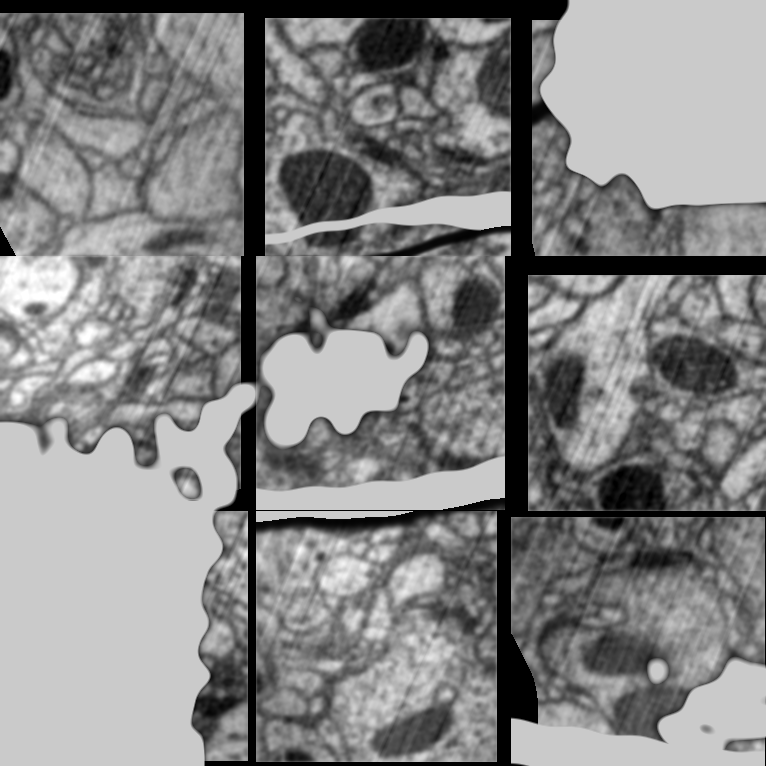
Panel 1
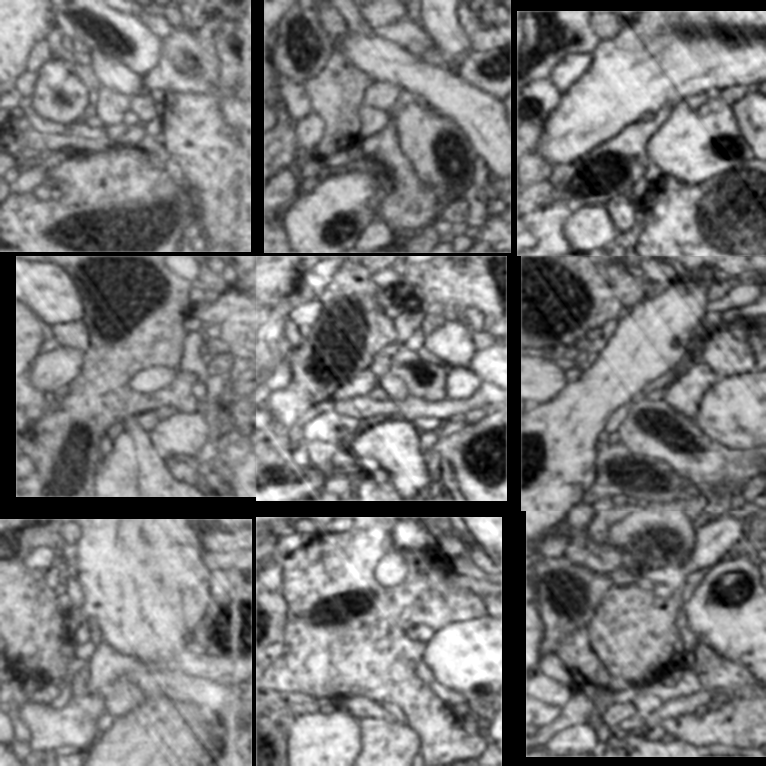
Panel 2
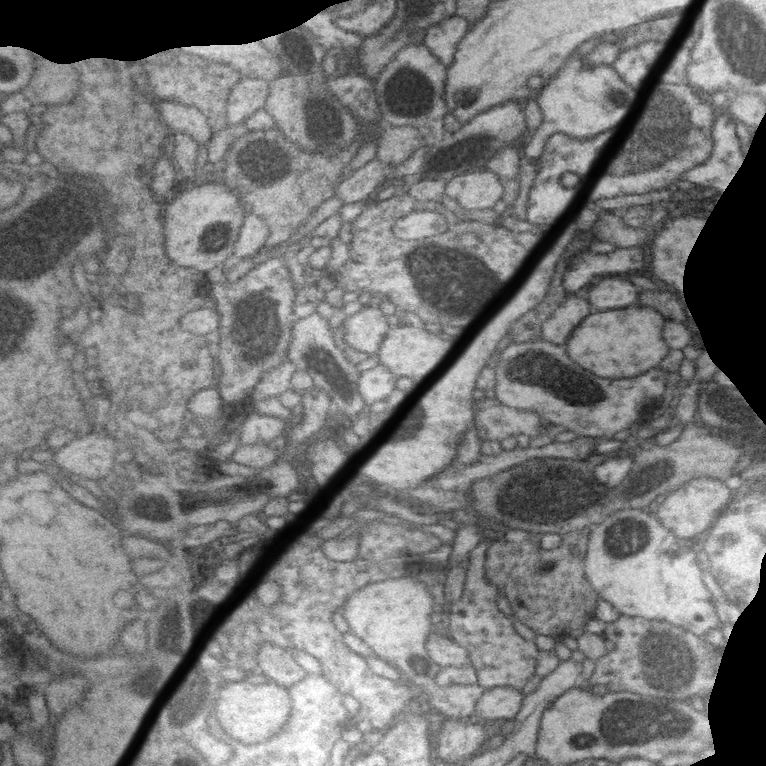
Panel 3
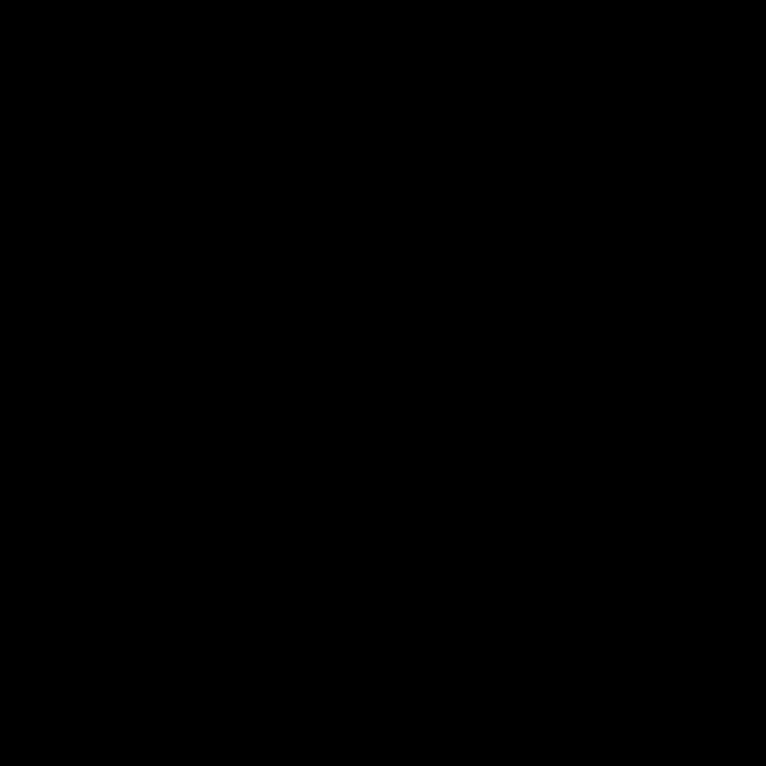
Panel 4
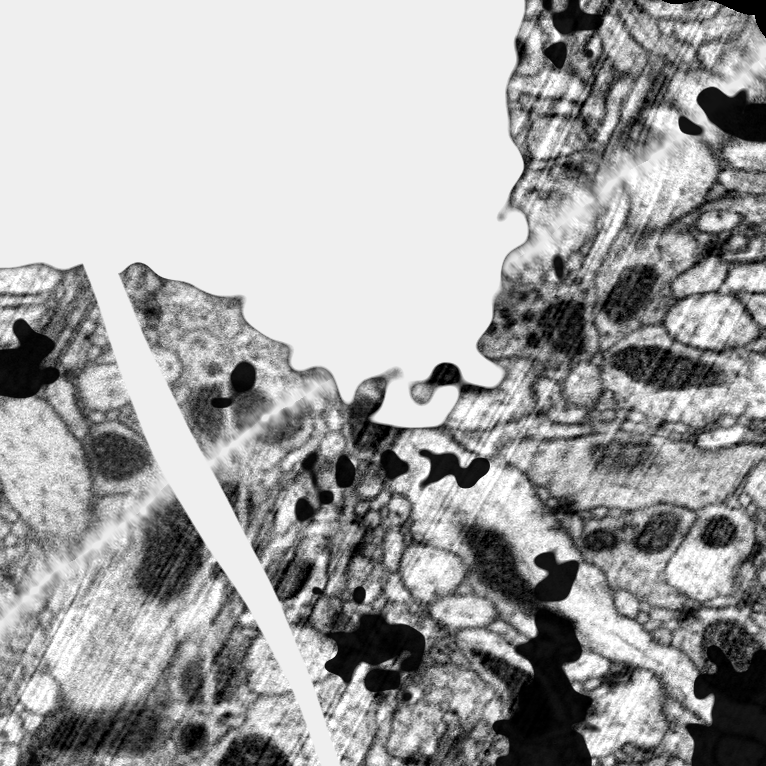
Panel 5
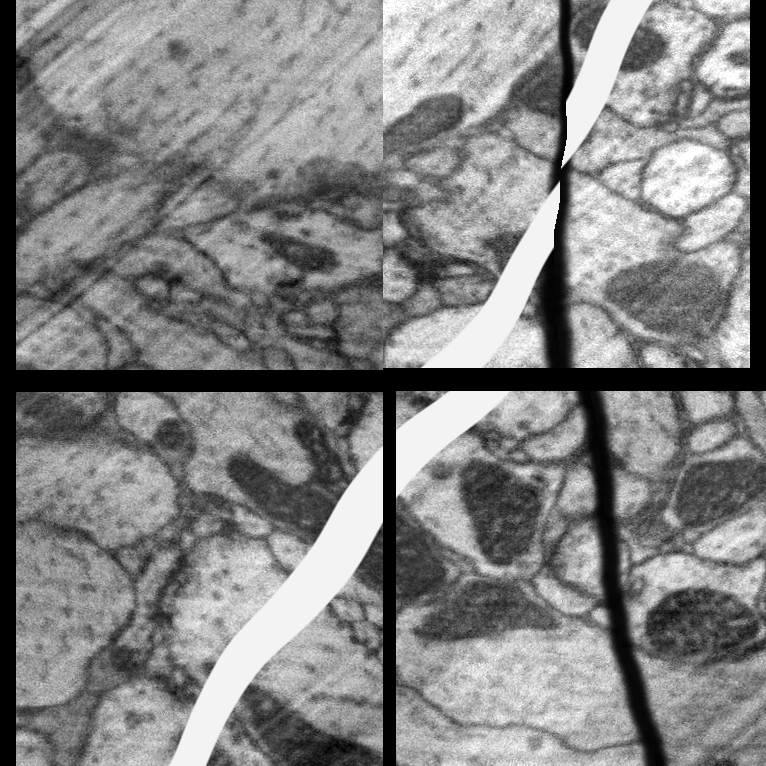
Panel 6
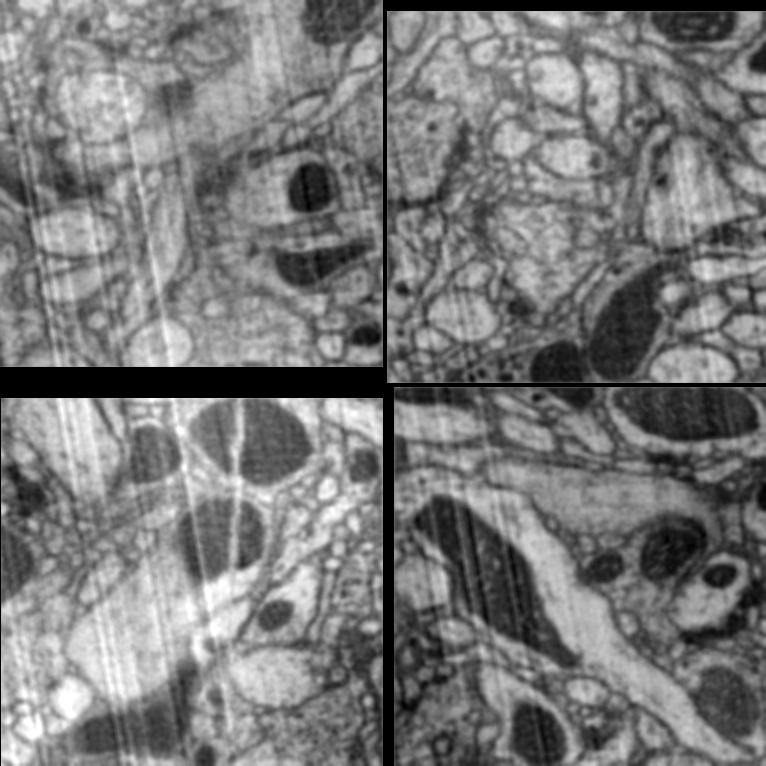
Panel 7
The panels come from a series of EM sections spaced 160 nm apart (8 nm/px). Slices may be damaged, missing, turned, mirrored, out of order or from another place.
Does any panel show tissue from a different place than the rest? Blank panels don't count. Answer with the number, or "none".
6

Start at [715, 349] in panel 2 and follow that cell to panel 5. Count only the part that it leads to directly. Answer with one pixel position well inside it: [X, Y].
[759, 277]

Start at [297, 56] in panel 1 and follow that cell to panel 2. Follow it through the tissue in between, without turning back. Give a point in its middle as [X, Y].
[483, 116]

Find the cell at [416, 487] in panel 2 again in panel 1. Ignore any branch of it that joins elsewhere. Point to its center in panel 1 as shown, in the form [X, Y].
[425, 573]

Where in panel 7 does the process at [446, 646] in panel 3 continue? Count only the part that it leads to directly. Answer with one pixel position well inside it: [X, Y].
[452, 630]

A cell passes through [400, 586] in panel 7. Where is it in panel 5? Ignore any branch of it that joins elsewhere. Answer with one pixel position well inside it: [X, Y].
[432, 573]

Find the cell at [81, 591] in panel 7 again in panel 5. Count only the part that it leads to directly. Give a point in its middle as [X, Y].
[74, 580]

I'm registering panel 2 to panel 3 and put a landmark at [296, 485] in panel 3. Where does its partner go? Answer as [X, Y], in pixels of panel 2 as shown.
[357, 472]

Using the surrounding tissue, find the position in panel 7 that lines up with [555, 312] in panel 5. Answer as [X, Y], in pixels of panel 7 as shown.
[551, 352]

